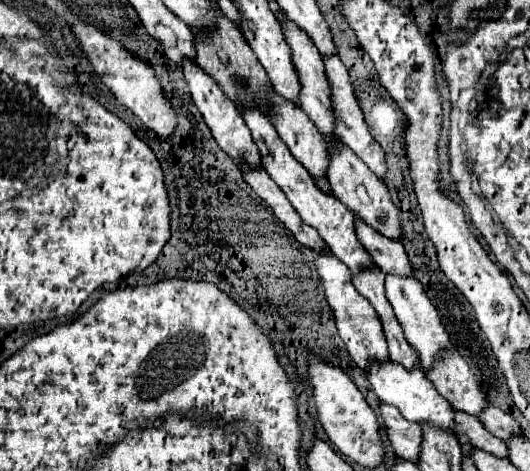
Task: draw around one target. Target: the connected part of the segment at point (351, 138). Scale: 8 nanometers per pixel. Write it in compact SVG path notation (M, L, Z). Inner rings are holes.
M334 54L322 56L324 66L326 66L326 80L330 82L330 106L332 106L332 114L334 114L334 130L336 136L350 146L368 166L374 174L378 174L378 178L382 178L382 174L386 174L386 164L384 164L384 154L380 150L380 146L372 140L370 132L366 130L366 122L362 118L362 110L354 98L354 90L350 86L350 78L348 78L348 70L342 66L340 58Z

